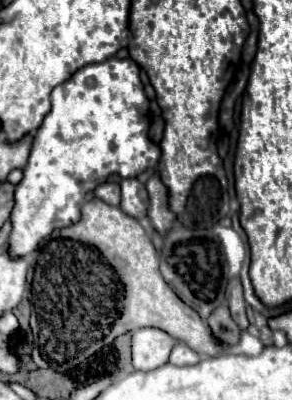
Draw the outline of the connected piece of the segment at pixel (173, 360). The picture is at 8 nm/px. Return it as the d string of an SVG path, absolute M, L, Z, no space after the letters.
M175 344L173 346L173 352L169 356L169 364L175 364L175 366L189 366L189 364L197 364L201 360L201 356L197 352L193 352L189 346L185 344Z

